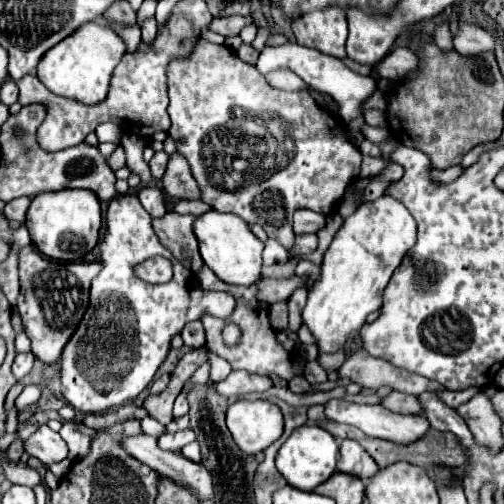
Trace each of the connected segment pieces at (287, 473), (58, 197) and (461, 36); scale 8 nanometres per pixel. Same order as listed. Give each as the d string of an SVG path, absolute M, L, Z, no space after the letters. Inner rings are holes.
M305 424L305 426L293 430L293 434L281 446L281 450L277 454L277 466L289 486L311 492L335 472L337 454L339 454L339 444L325 428Z
M61 190L59 194L39 194L31 200L25 224L29 226L31 240L41 254L53 260L79 262L99 242L99 232L103 226L101 204L93 190Z
M461 22L457 34L453 36L453 46L459 54L481 54L493 50L493 38L481 26Z

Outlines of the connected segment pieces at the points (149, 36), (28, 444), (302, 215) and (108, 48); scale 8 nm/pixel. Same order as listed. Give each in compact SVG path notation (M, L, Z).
M155 16L153 18L147 18L143 24L141 24L141 32L143 32L143 42L153 42L155 34L157 34L157 20Z
M43 424L31 438L25 440L25 452L39 458L43 464L51 464L67 458L67 444L59 432L53 432L47 424Z
M299 210L295 216L293 230L295 234L305 234L305 232L319 232L325 226L325 214L313 212L313 210Z
M89 22L79 26L75 34L63 40L63 46L55 46L55 50L51 50L51 54L47 54L43 62L39 62L37 76L57 96L67 96L83 104L97 104L105 100L111 74L115 66L121 62L125 52L127 52L127 44L123 42L121 36L117 36L105 24Z

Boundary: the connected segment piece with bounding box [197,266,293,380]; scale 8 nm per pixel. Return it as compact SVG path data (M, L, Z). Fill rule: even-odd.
M207 266L201 268L201 272L197 274L197 280L199 280L199 284L201 284L203 290L229 292L229 294L233 294L233 298L237 302L233 314L227 320L219 320L219 318L209 316L209 314L205 314L201 318L203 328L205 328L205 336L207 336L207 348L211 352L215 352L217 356L225 358L233 366L233 370L247 370L251 374L271 374L273 372L273 374L281 376L283 380L291 380L293 378L293 372L291 372L291 360L293 360L293 356L287 354L283 350L283 346L279 346L279 342L275 340L275 330L269 324L269 306L263 304L263 302L259 302L255 298L257 286L249 286L249 288L223 286L223 282L219 282L219 278L215 278L211 274L211 270L207 270ZM225 322L235 322L241 328L243 336L241 336L241 340L239 340L237 346L225 346L223 344L223 340L221 340L221 328L225 326Z

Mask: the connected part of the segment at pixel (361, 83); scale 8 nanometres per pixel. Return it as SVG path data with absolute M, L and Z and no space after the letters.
M289 42L285 46L267 46L261 50L259 60L257 60L257 68L267 74L275 68L291 68L299 78L303 78L309 86L329 94L337 104L339 104L339 116L345 122L357 120L361 116L361 106L365 100L369 100L373 96L373 92L377 90L377 82L371 76L361 76L355 74L353 70L349 70L339 58L331 58L325 54L319 54L317 50L299 46L297 42Z

